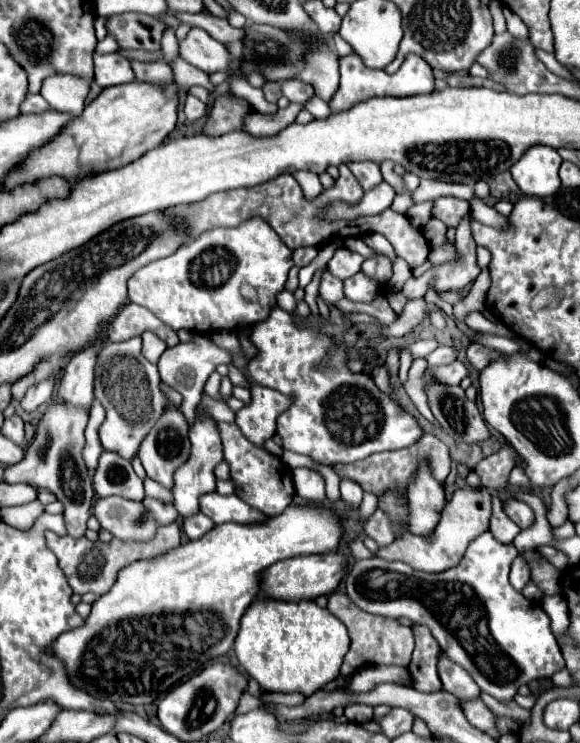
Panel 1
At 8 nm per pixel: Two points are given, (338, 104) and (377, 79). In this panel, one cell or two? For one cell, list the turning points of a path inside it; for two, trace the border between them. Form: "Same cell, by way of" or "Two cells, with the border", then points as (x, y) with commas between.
Same cell, by way of (356, 85)

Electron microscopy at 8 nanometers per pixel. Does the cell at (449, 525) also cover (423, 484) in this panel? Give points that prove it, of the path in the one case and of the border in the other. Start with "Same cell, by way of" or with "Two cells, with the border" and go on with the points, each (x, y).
Two cells, with the border (407, 531), (413, 531), (413, 533), (424, 538), (432, 536), (438, 527), (438, 522), (442, 517), (442, 512), (447, 502)

